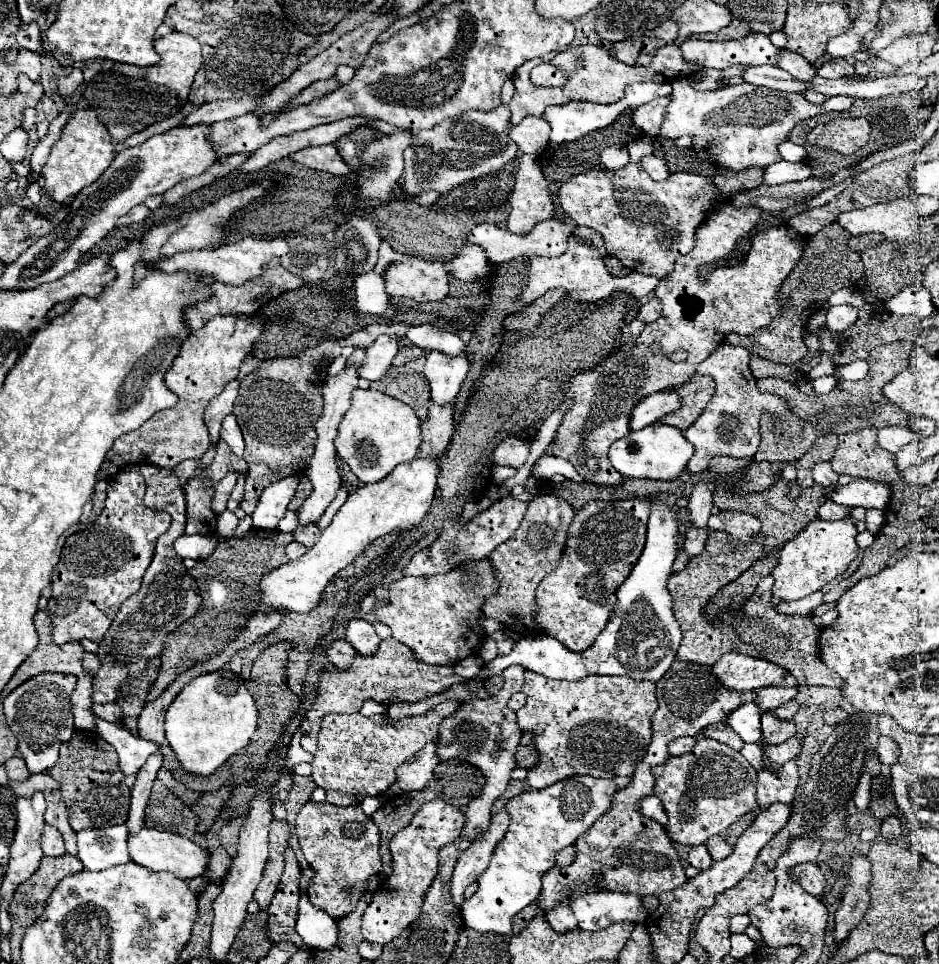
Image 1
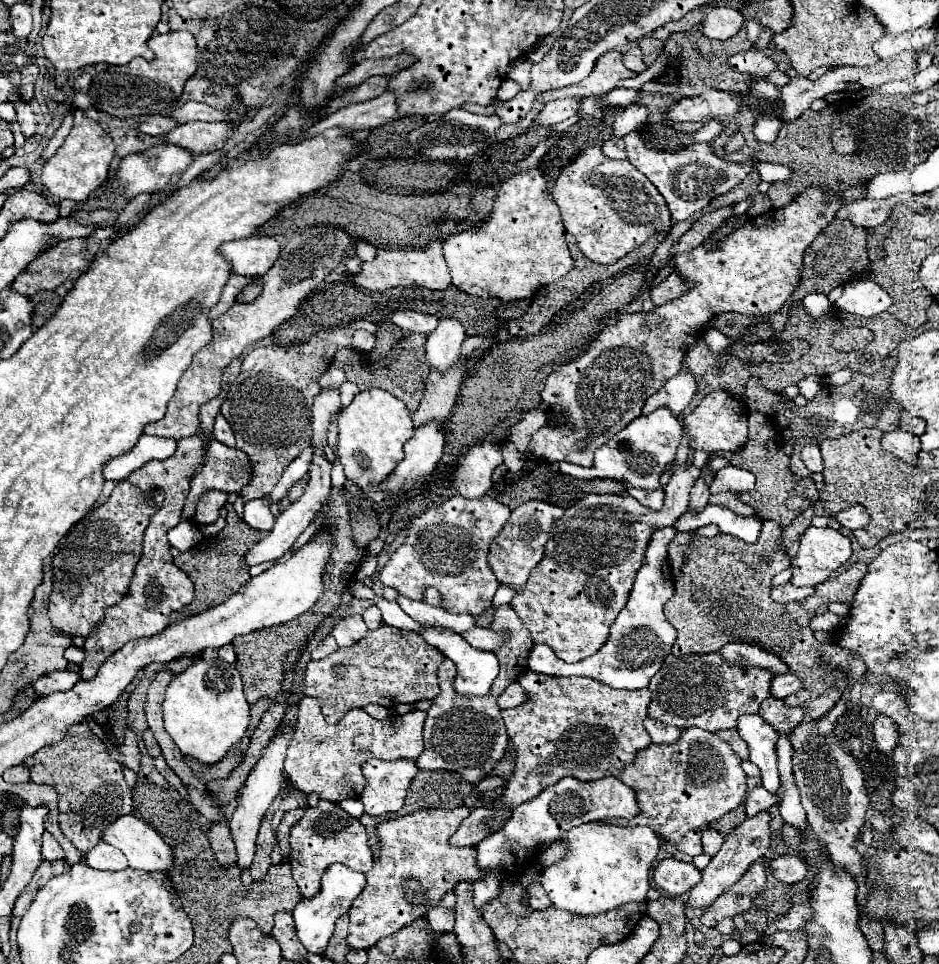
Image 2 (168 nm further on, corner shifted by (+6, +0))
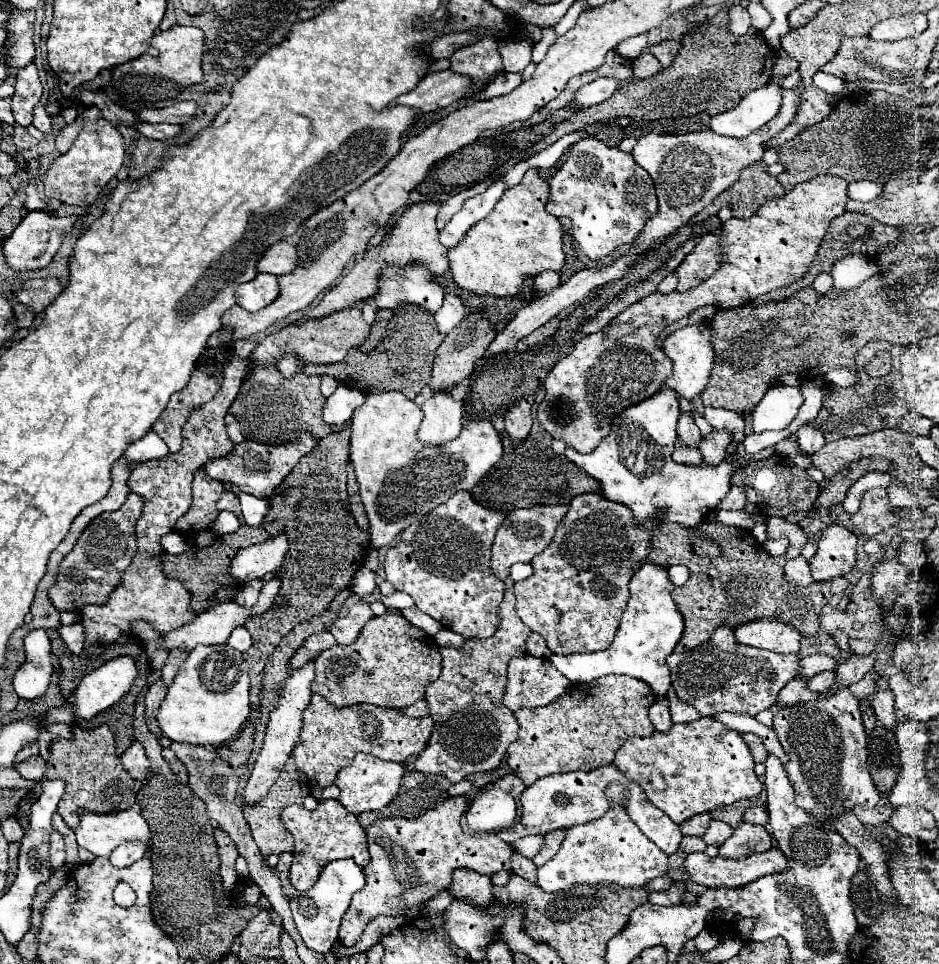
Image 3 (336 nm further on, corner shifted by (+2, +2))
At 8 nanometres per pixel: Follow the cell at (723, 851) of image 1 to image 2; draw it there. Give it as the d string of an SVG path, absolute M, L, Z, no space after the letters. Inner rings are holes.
M704 829L702 831L702 845L704 845L704 853L706 855L714 855L714 853L718 853L718 849L722 847L722 843L724 843L724 837L716 831L716 829Z

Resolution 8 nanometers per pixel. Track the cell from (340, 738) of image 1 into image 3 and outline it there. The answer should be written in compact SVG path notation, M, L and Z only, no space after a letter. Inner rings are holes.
M312 695L310 705L304 711L304 725L300 739L302 743L292 751L296 767L308 777L312 797L322 799L322 789L332 785L338 771L348 767L356 753L370 753L384 761L402 763L408 757L420 755L430 739L434 721L430 717L404 717L396 709L376 705L352 705L344 709L332 707L322 695Z

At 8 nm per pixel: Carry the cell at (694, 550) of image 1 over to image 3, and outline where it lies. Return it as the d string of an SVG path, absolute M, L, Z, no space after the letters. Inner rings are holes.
M712 431L706 439L700 443L700 453L702 453L702 463L704 465L718 465L720 461L726 459L726 449L732 443L732 435L726 431Z

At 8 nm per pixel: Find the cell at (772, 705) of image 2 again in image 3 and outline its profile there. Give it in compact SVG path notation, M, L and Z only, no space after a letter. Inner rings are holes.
M792 679L778 693L778 705L780 707L792 707L796 703L806 703L810 699L818 699L818 693L812 693L808 689L806 679Z

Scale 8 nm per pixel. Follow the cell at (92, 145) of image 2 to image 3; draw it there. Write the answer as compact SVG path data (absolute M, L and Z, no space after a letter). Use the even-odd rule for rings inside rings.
M96 107L82 113L84 127L72 147L56 157L44 175L44 195L54 197L66 205L92 205L108 181L120 171L124 161L124 141L120 131L108 123Z

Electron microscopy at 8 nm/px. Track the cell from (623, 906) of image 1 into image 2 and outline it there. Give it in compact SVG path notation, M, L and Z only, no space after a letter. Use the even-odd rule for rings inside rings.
M596 821L596 823L584 823L578 827L572 827L570 831L566 831L562 837L558 837L552 843L564 843L566 853L562 859L558 859L550 867L546 867L540 873L538 881L546 889L550 901L554 905L558 905L560 909L566 909L576 915L598 915L598 913L606 913L618 905L646 899L646 891L650 889L650 881L648 881L650 869L660 851L658 837L650 827L638 827L638 825L622 827L622 825L614 825L614 823L606 823L606 821L604 823Z

